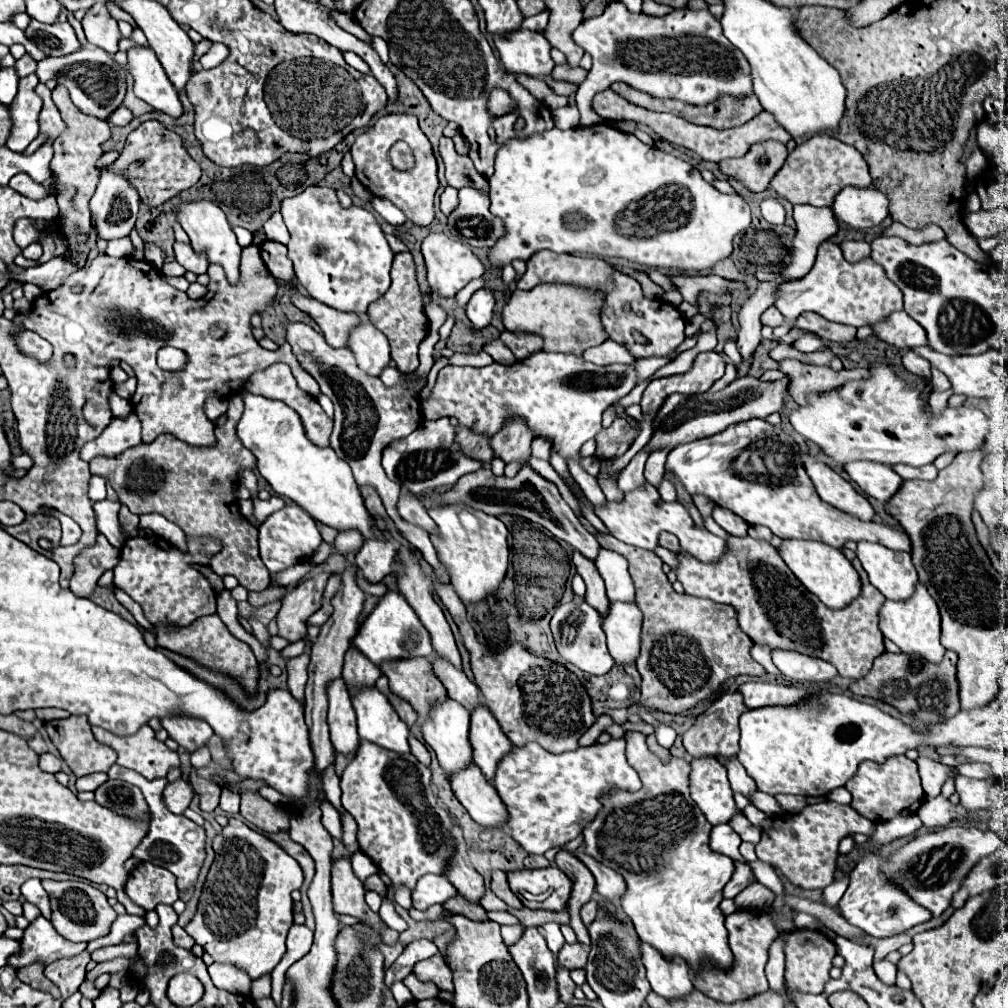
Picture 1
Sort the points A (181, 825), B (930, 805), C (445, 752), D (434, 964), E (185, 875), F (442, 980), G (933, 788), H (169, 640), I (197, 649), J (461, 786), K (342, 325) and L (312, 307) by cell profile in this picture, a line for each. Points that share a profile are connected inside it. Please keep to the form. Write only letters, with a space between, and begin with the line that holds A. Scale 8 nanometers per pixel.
A E
B
C
D F
G
H I
J
K L

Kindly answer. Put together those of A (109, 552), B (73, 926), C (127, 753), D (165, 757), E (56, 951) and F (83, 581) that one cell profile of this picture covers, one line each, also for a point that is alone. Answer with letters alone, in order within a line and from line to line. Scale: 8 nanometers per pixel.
A F
B
C D
E

